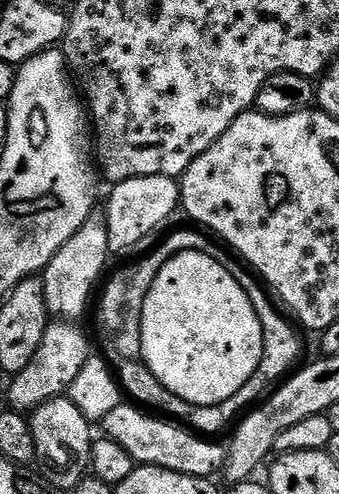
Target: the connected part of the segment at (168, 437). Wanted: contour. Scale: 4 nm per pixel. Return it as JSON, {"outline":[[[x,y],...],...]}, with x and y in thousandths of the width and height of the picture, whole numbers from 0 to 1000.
{"outline":[[[398,818],[333,826],[333,834],[304,846],[298,868],[416,943],[460,943],[584,968],[622,968],[643,951],[649,957],[661,949],[670,931],[670,911],[634,897],[643,893],[614,891],[513,852],[448,842]]]}

